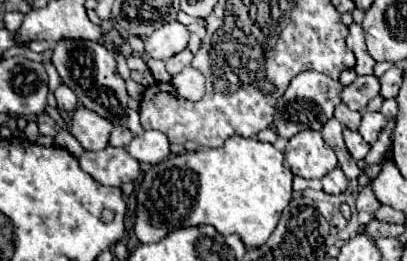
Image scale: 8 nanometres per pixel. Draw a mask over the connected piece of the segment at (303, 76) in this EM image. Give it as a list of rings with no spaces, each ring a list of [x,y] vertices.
[[[318,71],[298,73],[290,81],[288,89],[284,91],[284,95],[274,105],[274,127],[276,127],[276,133],[282,139],[290,139],[292,135],[304,131],[304,129],[320,131],[320,125],[324,125],[324,121],[328,121],[328,117],[334,115],[334,107],[340,103],[340,97],[338,97],[340,89],[342,89],[340,81],[334,81],[328,75],[324,75],[324,73],[318,73]]]

